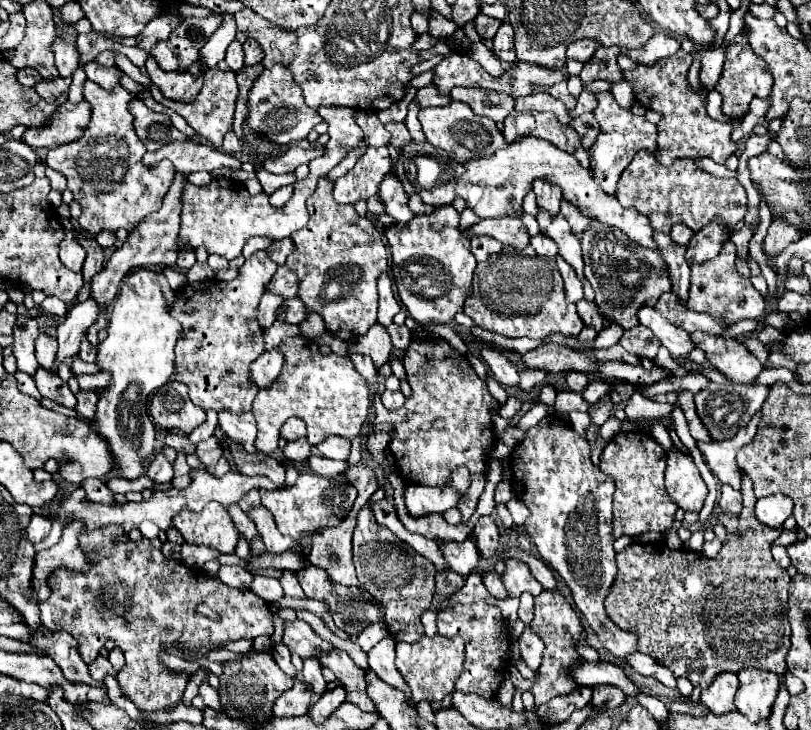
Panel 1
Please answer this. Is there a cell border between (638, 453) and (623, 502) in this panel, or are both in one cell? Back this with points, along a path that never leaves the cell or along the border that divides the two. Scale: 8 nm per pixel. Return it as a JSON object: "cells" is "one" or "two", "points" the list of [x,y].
{"cells":"one","points":[[625,478],[626,501]]}

